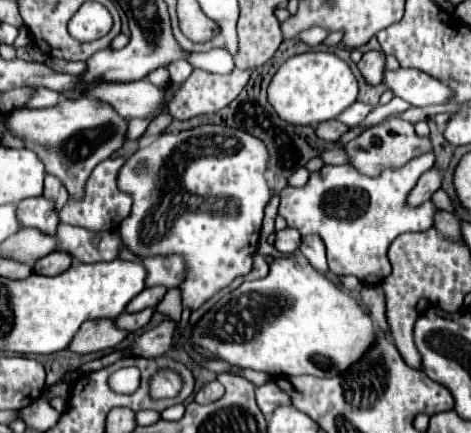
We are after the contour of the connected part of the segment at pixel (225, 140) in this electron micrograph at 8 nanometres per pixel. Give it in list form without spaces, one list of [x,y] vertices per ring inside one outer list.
[[[205,124],[177,134],[165,132],[149,146],[137,150],[121,168],[117,184],[129,194],[151,194],[141,202],[133,202],[131,214],[121,222],[119,234],[123,244],[137,256],[167,256],[181,254],[187,260],[187,278],[181,284],[183,306],[199,308],[205,300],[229,286],[237,276],[251,270],[264,217],[265,204],[271,198],[271,188],[265,180],[269,152],[261,140],[229,126]]]

